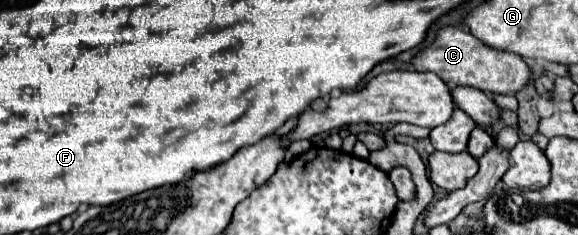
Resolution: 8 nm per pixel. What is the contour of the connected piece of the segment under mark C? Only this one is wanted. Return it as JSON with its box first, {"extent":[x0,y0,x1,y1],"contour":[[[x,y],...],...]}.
{"extent":[412,27,532,95],"contour":[[[458,27],[440,29],[436,43],[432,47],[426,47],[422,53],[418,53],[412,59],[412,65],[416,67],[416,71],[436,73],[446,83],[476,87],[480,91],[502,93],[502,95],[514,95],[522,91],[532,79],[532,69],[526,65],[526,61],[520,55],[512,55],[508,51],[496,51],[480,43],[480,39],[476,39],[472,33],[466,33]]]}

